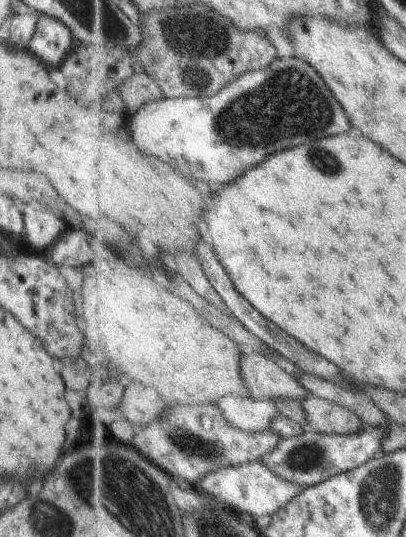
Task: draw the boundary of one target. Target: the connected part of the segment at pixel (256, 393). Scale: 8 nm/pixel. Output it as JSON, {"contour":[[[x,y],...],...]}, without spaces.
{"contour":[[[242,347],[242,375],[251,396],[260,401],[272,401],[277,396],[307,398],[311,394],[293,376],[266,355]]]}

